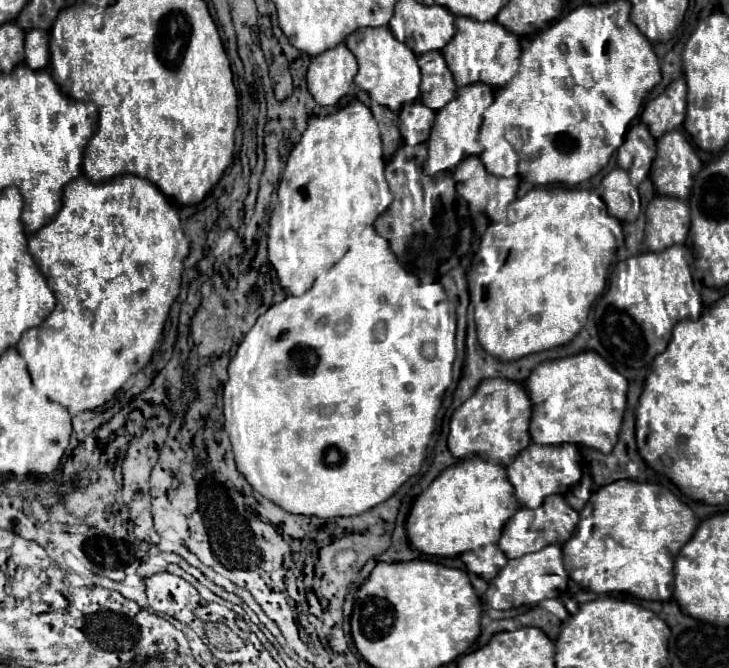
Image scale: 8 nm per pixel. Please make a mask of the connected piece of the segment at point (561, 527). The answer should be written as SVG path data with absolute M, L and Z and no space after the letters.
M550 495L542 506L536 509L526 509L526 507L518 509L516 515L506 523L498 545L508 559L516 559L516 557L534 553L534 551L542 549L544 545L554 543L563 545L568 537L571 537L579 520L579 513L564 501L564 497Z

